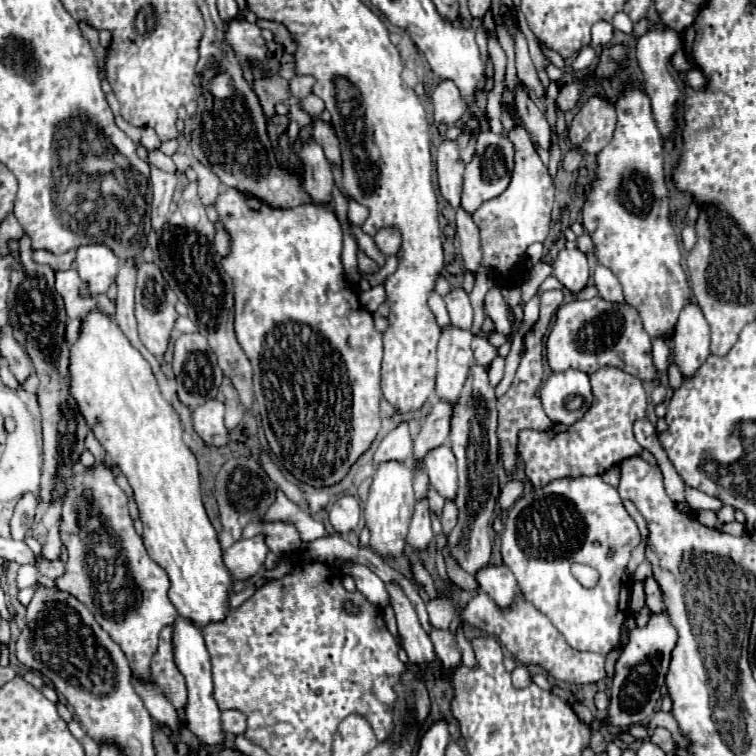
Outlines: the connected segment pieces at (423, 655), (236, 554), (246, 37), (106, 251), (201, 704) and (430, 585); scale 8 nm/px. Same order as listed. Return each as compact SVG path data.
M387 581L385 587L387 587L389 599L391 599L395 617L397 617L399 635L403 637L403 649L407 651L409 661L413 665L423 665L427 661L437 659L437 655L433 651L433 643L431 643L427 631L423 631L419 617L415 615L415 607L407 599L403 587L395 581Z
M261 535L253 539L235 541L229 549L223 551L223 563L229 569L233 581L247 581L263 565L265 555L269 553Z
M231 21L229 29L225 31L225 39L243 65L247 65L249 61L257 61L261 67L265 65L267 47L257 25L247 21Z
M83 245L77 249L75 269L79 271L79 277L89 283L91 293L107 293L117 277L119 259L107 245Z
M181 615L173 623L173 651L175 651L175 665L179 667L181 675L185 677L187 685L187 705L185 705L185 721L187 729L191 729L205 745L221 745L223 741L223 731L221 731L221 711L213 699L213 681L211 681L211 661L209 653L201 635L201 629L191 623L189 619L183 619Z
M421 561L411 563L411 571L413 571L415 579L425 587L425 593L427 593L429 597L435 597L435 595L437 595L437 593L435 593L435 581L433 581L431 573L421 565Z

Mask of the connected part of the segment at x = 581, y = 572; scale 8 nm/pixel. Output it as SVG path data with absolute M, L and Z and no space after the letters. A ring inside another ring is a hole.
M573 563L571 573L575 579L579 579L579 583L583 583L583 587L595 587L595 583L599 581L599 573L583 563Z

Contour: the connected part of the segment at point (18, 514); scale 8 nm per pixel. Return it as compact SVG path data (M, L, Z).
M25 493L17 505L15 505L15 513L11 519L11 535L13 539L23 539L27 529L33 525L33 517L35 517L35 509L37 509L37 495L35 493Z

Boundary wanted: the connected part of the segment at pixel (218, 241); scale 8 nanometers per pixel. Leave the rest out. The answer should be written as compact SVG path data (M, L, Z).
M219 229L215 235L215 249L221 257L227 257L227 251L231 251L231 235L227 235L227 231Z

